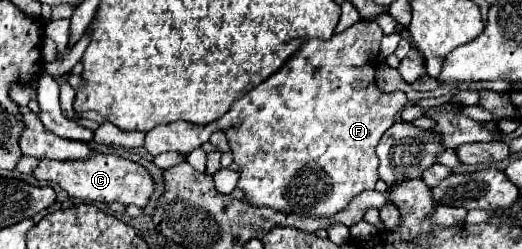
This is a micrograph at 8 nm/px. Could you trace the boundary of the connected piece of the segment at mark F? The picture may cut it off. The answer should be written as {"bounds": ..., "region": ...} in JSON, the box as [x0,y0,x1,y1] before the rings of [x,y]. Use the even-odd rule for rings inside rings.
{"bounds":[215,21,408,217],"region":[[[357,21],[343,33],[335,33],[329,41],[309,39],[289,63],[245,93],[215,121],[229,139],[233,159],[239,165],[237,187],[245,193],[247,203],[303,217],[327,217],[347,207],[355,195],[375,189],[379,181],[375,147],[408,101],[403,91],[385,93],[375,83],[381,37],[383,31],[377,23]]]}

